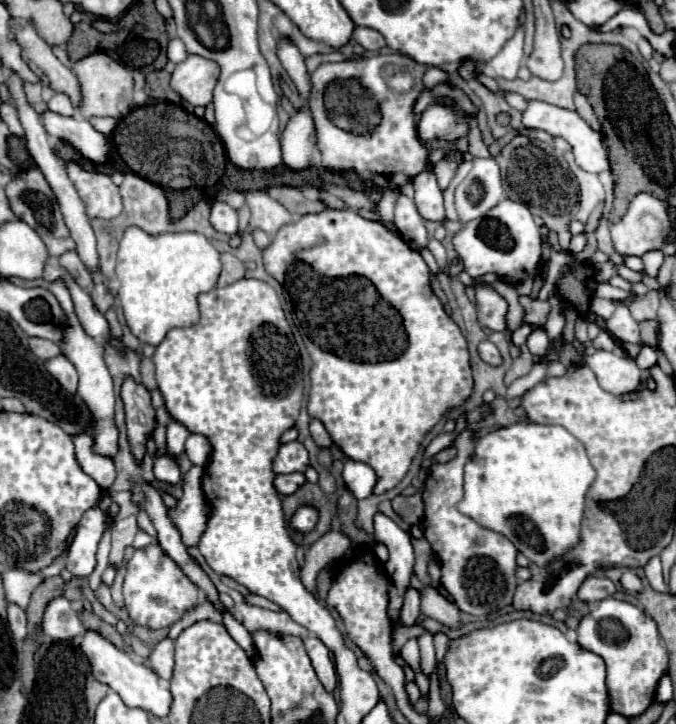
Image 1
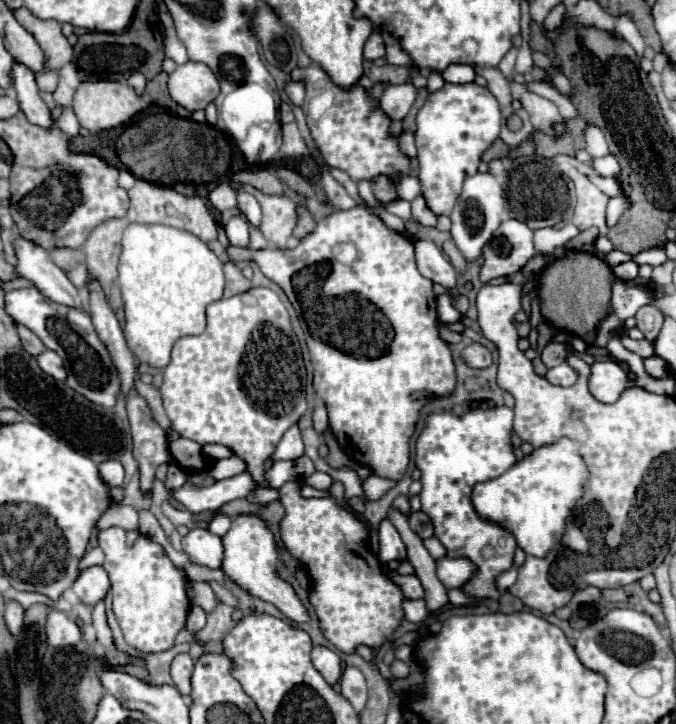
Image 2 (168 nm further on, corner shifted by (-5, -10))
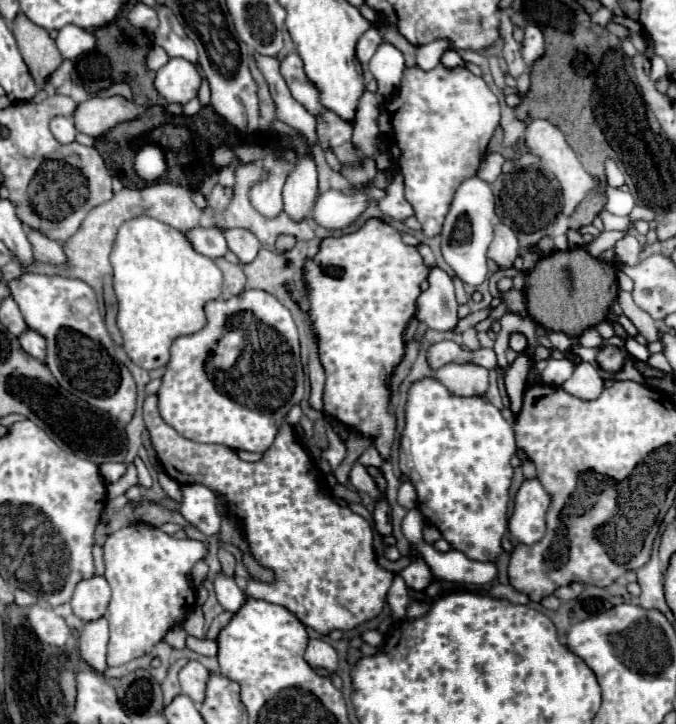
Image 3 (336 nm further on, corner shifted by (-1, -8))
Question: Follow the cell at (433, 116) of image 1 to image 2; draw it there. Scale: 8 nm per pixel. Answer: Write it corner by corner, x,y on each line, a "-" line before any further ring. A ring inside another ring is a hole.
445,82
443,88
437,92
429,92
425,104
415,116
415,148
417,148
417,162
419,162
419,184
421,184
421,196
425,198
429,210
435,216
449,216
457,196
461,194
461,186
465,178
477,174
477,166
481,162
483,152
499,138
501,130
501,110
497,98
477,82
469,84
449,84

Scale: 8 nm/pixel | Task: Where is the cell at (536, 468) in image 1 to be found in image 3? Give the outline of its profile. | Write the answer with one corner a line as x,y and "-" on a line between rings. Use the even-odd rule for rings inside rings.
525,478
515,494
515,508
509,518
509,532
517,544
535,544
545,536
545,514
551,504
549,492
541,486
539,478

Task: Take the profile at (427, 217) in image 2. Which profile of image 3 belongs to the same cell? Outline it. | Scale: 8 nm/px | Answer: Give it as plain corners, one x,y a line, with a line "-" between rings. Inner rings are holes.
399,168
393,170
391,184
387,186
387,196
379,202
379,208
385,216
393,220
407,220
413,216
413,206
409,206
405,198
405,184
403,184
403,174

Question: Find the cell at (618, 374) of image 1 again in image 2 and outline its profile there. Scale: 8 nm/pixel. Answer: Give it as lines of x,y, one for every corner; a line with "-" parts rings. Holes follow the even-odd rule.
615,360
591,364
589,392
599,402
605,402
605,404
615,402
627,386
633,386
633,382
627,378
627,372

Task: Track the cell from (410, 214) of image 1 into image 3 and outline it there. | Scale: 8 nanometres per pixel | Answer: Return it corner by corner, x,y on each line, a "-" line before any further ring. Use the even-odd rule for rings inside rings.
433,266
429,268
429,290
417,298
417,320
431,330
453,330
457,324
457,300
451,276

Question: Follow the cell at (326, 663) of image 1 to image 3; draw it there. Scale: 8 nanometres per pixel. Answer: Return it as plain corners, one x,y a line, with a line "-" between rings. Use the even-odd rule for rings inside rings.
309,640
305,660
313,668
325,668
329,672
335,672
337,664
339,664
337,652
323,640

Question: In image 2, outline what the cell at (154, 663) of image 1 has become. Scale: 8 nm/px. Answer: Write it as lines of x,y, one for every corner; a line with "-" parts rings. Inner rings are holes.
179,654
173,664
171,664
171,678
177,686
177,690
189,698
191,696
191,672
193,672
195,662
191,660
189,654

